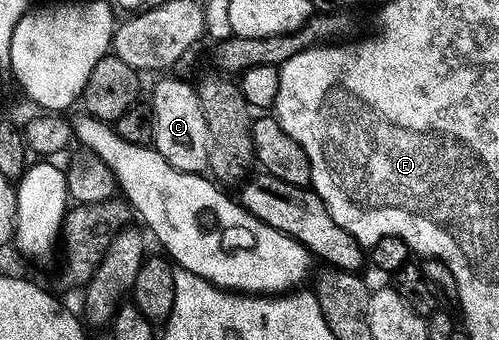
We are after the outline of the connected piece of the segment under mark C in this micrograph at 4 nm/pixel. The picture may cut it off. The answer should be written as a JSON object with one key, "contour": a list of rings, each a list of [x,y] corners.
{"contour":[[[161,79],[153,87],[152,146],[167,162],[180,171],[204,172],[209,165],[209,129],[197,88],[181,79]]]}

